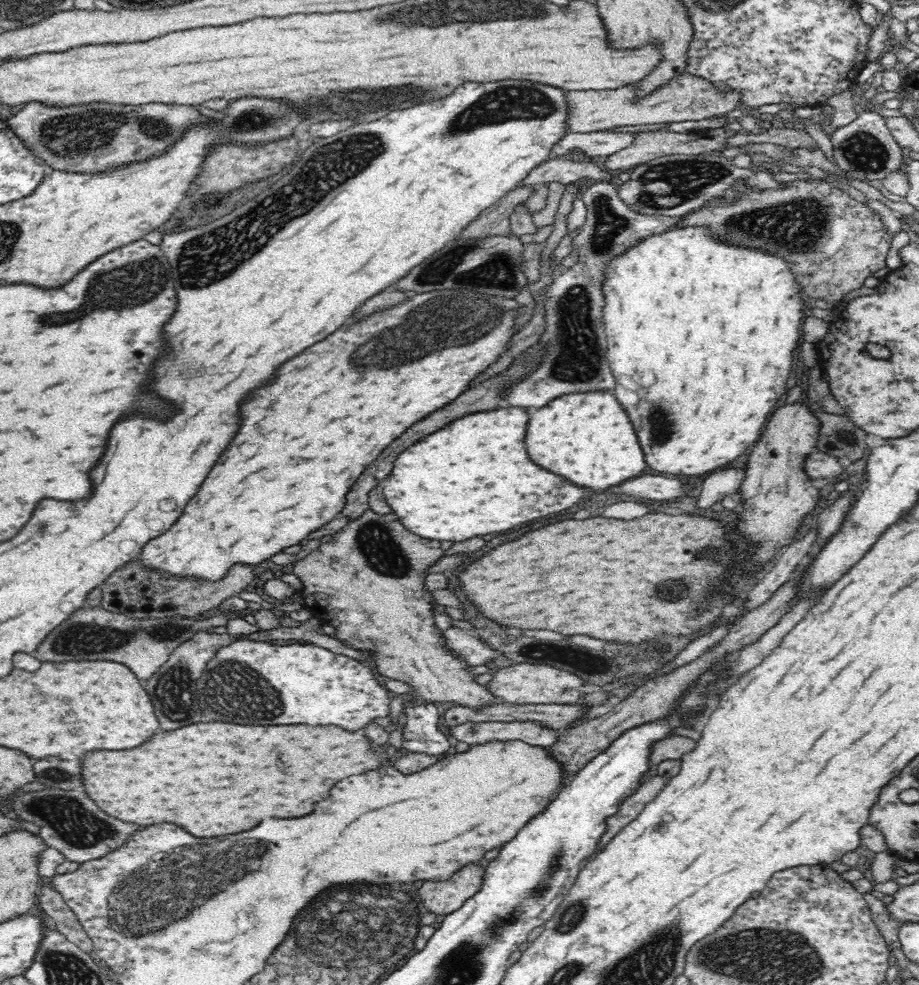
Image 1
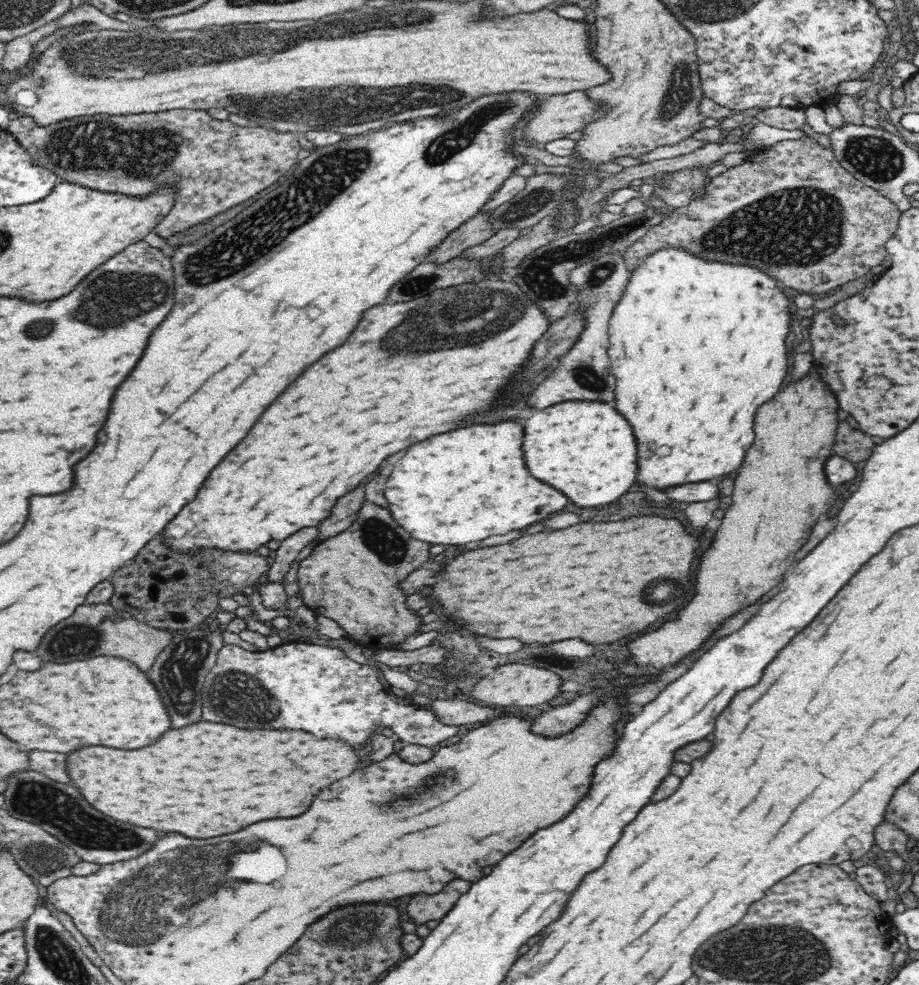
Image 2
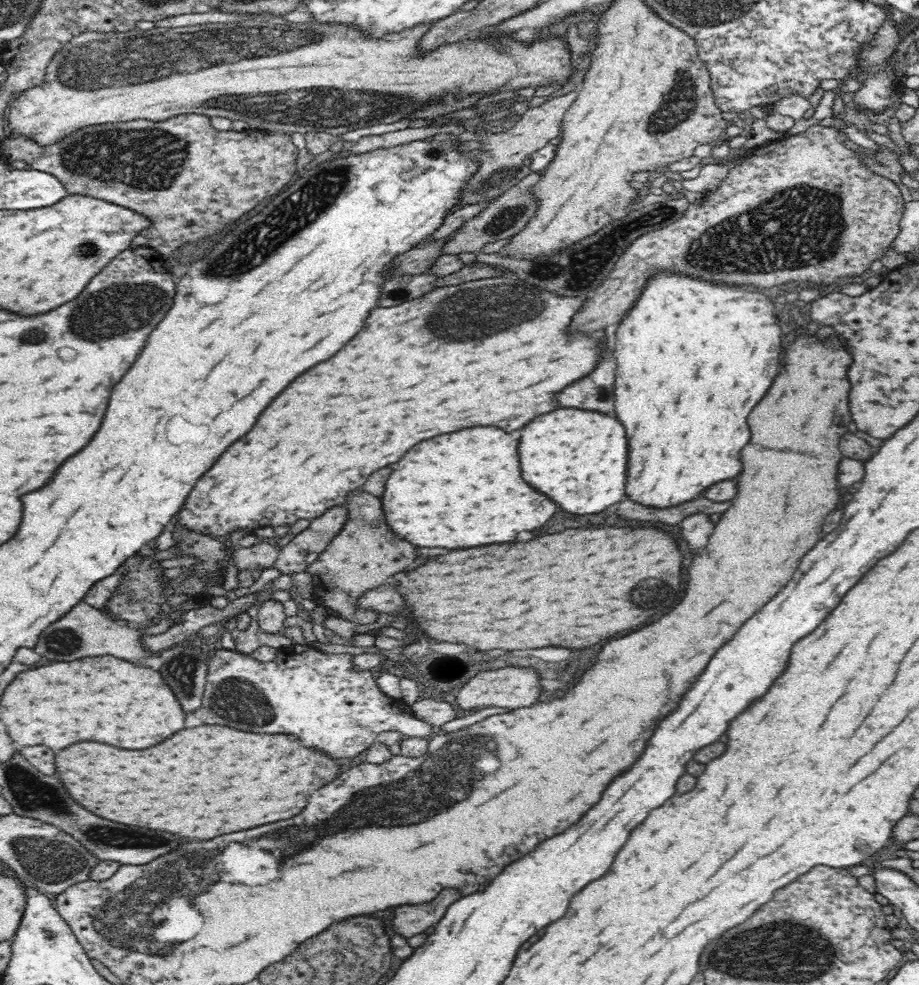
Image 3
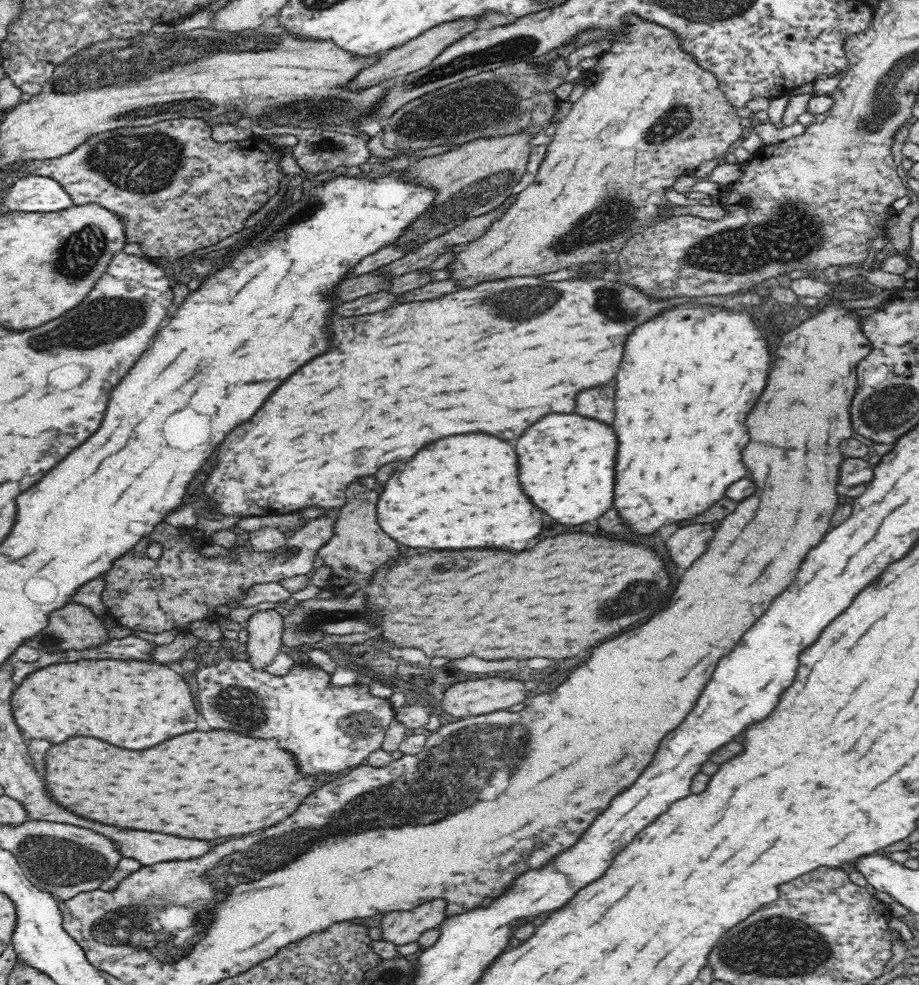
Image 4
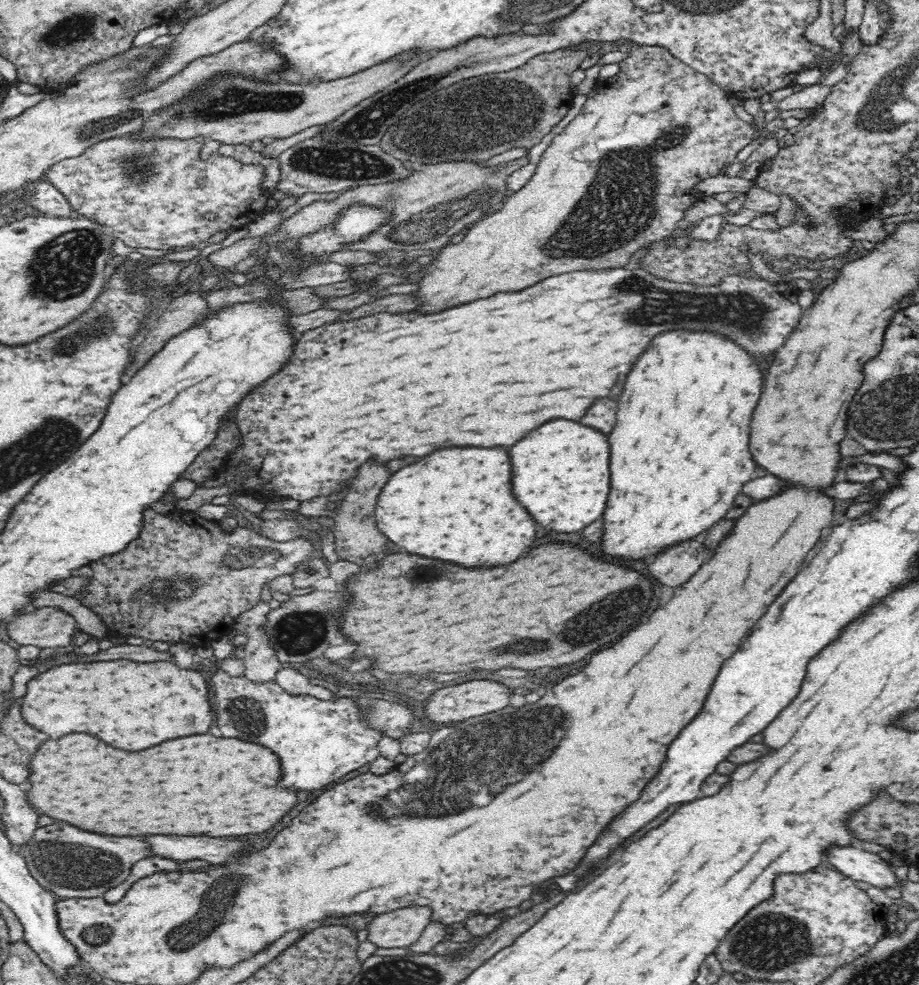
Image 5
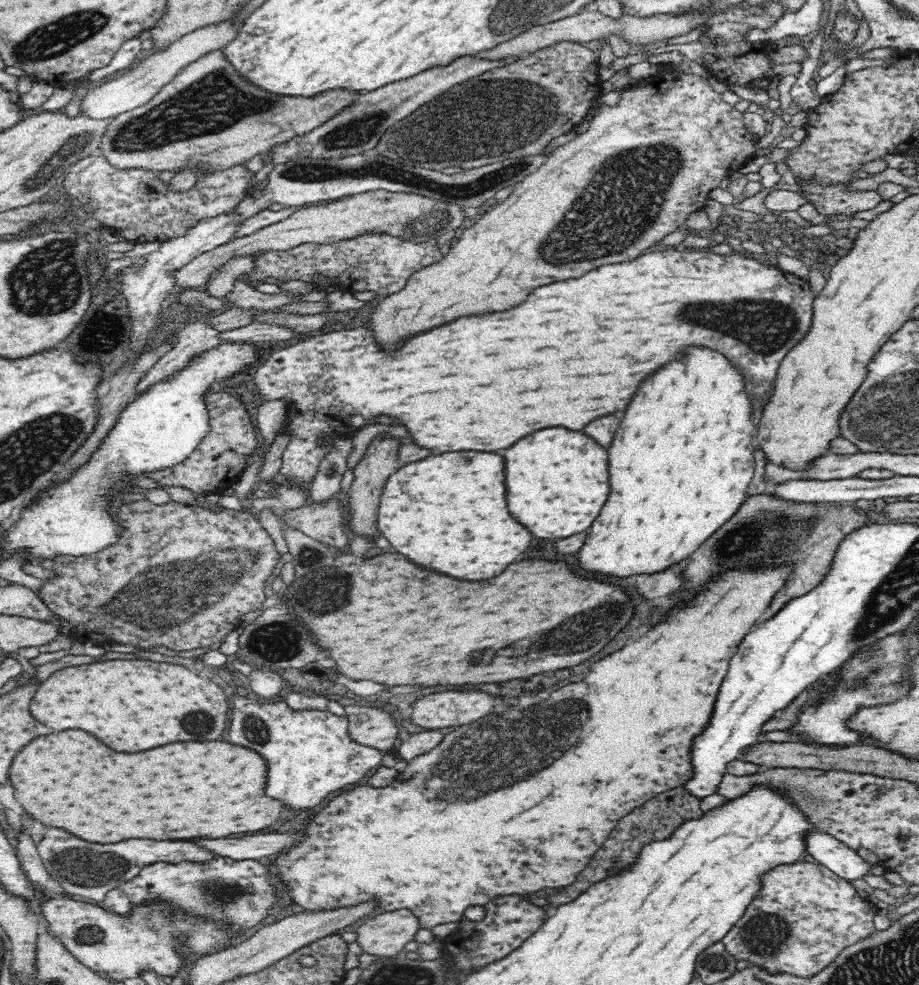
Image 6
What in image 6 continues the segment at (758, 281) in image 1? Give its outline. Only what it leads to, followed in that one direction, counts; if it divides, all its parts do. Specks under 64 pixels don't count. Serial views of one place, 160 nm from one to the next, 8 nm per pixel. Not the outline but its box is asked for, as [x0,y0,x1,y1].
[578,346,756,576]

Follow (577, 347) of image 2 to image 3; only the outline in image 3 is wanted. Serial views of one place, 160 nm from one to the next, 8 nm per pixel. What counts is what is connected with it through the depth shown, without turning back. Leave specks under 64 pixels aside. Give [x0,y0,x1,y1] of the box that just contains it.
[558,348,614,412]

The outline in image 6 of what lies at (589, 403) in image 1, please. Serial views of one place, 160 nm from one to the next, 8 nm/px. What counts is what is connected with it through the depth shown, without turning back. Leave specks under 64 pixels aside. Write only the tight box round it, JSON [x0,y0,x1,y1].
[504,426,608,538]

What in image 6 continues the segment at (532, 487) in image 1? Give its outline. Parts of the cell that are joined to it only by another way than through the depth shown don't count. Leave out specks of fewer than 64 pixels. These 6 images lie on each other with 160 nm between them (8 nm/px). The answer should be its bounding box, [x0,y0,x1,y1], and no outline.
[378,452,532,580]

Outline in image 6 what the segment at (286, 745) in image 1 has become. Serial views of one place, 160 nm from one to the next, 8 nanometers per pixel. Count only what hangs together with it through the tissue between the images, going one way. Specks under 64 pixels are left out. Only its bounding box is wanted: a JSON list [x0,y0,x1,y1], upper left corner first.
[9,730,284,842]

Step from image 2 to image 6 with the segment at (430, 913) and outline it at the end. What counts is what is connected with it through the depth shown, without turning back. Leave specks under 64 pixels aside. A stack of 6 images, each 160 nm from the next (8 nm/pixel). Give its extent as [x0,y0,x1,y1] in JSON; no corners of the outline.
[357,909,420,957]

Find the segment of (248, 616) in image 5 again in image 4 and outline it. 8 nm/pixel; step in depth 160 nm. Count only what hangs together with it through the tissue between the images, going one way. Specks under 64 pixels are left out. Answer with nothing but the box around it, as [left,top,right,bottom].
[247,609,284,669]

